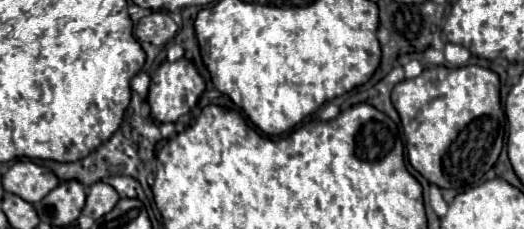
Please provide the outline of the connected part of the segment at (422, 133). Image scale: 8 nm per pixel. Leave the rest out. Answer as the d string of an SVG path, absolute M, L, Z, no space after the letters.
M479 65L465 67L427 67L415 79L403 79L393 87L391 101L399 111L407 137L409 163L441 189L465 191L481 183L483 175L495 165L505 135L505 113L499 99L499 75Z

